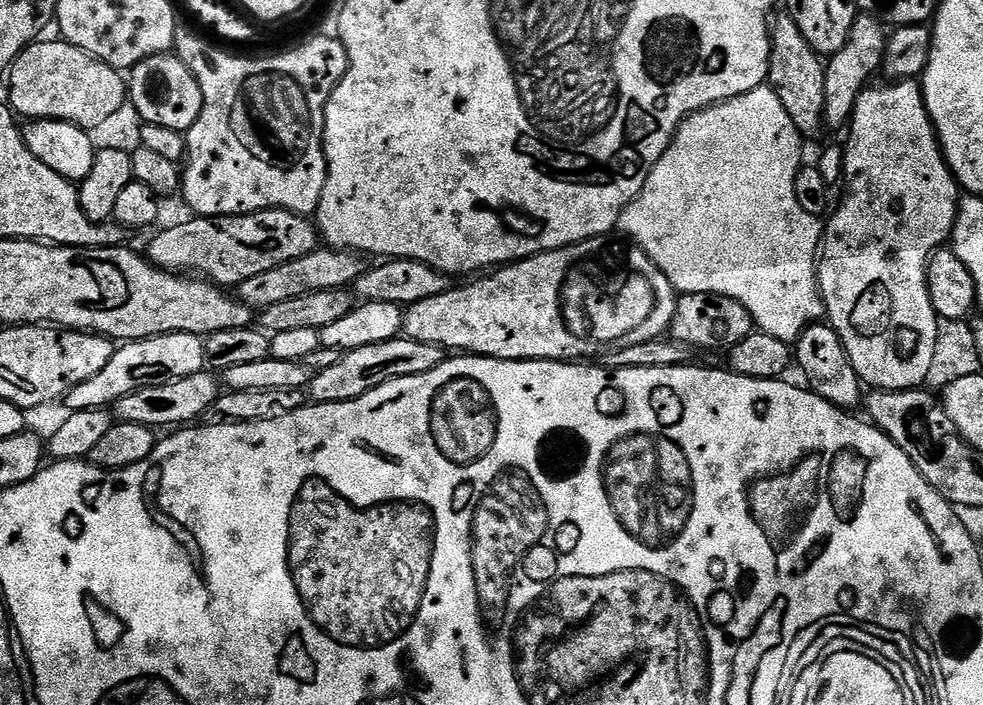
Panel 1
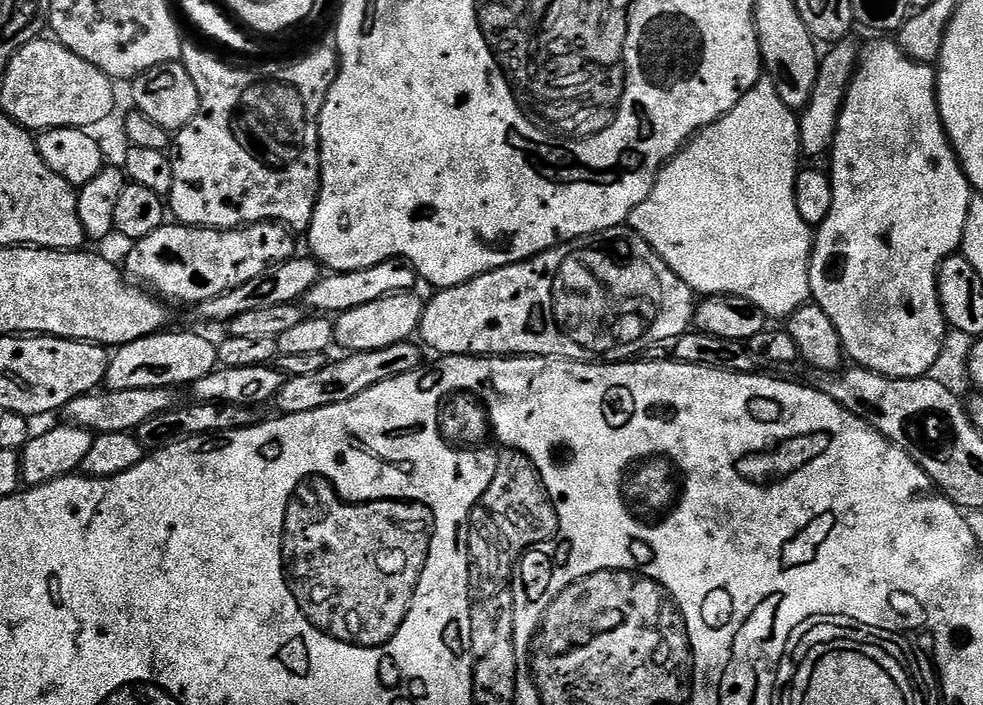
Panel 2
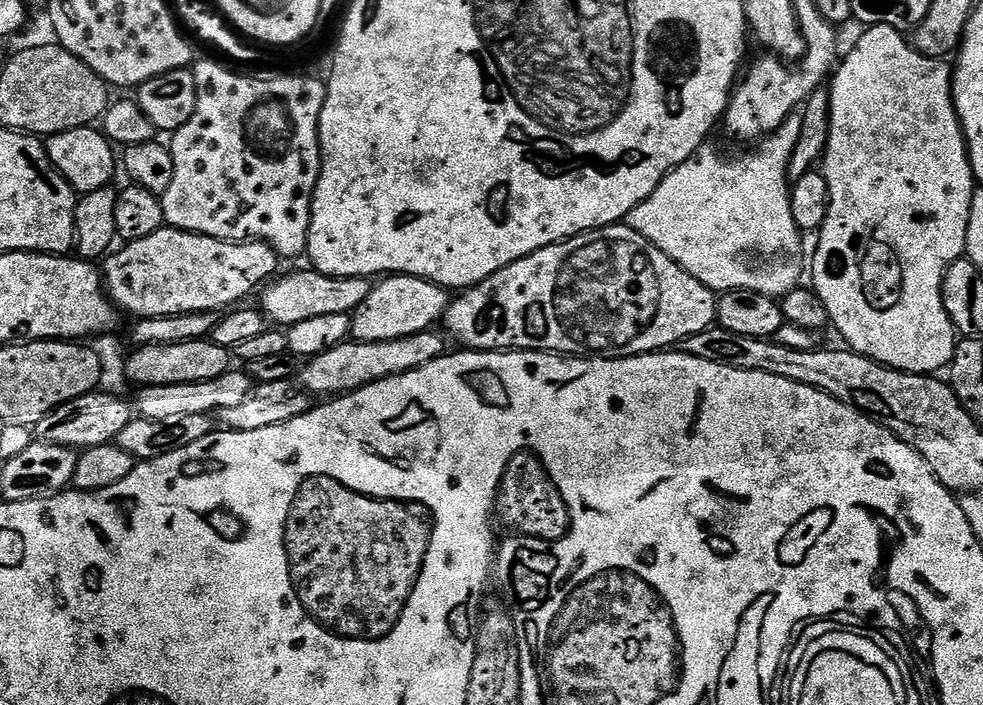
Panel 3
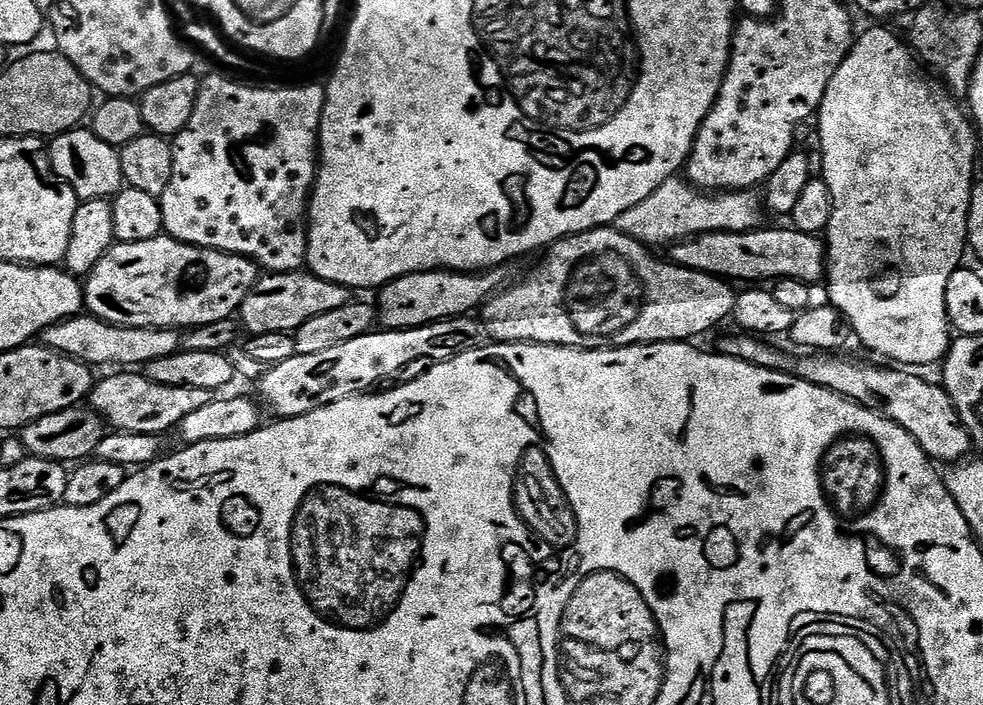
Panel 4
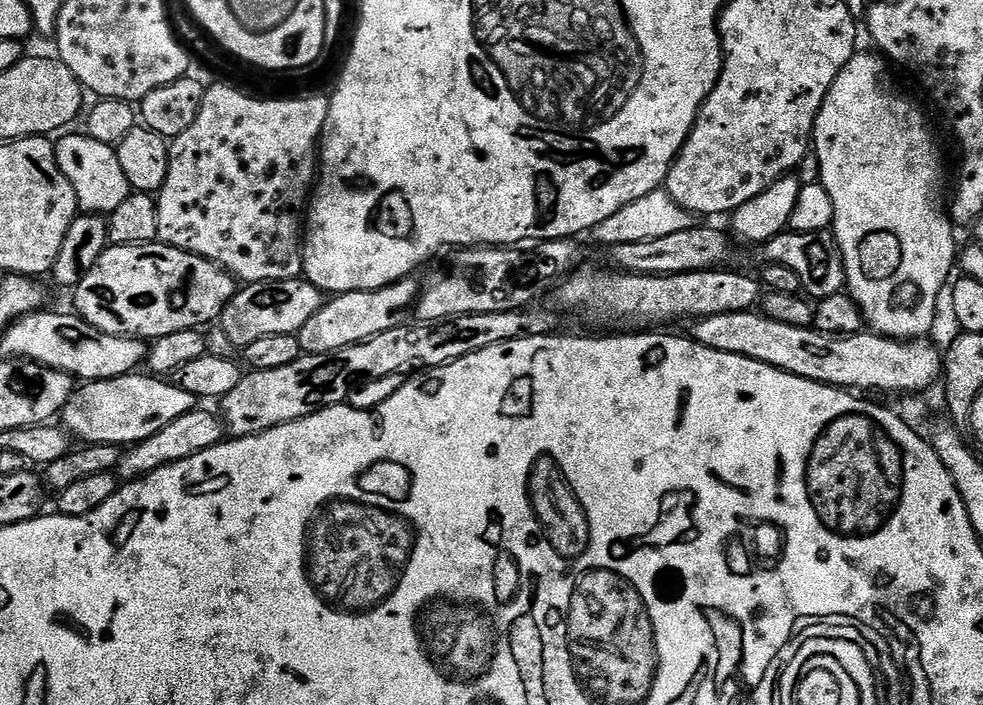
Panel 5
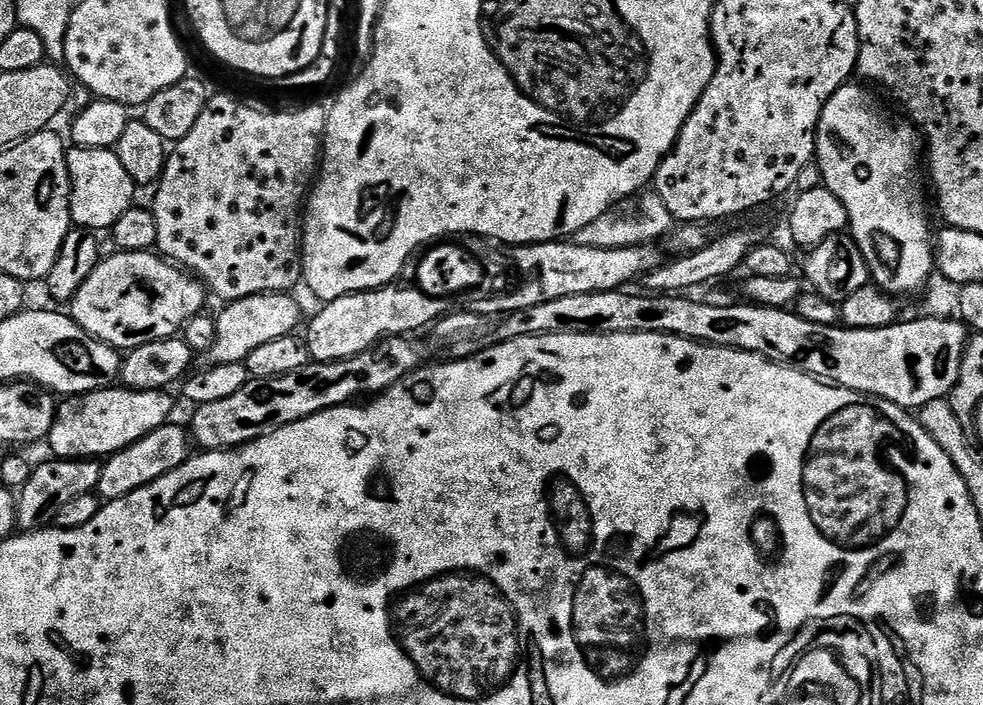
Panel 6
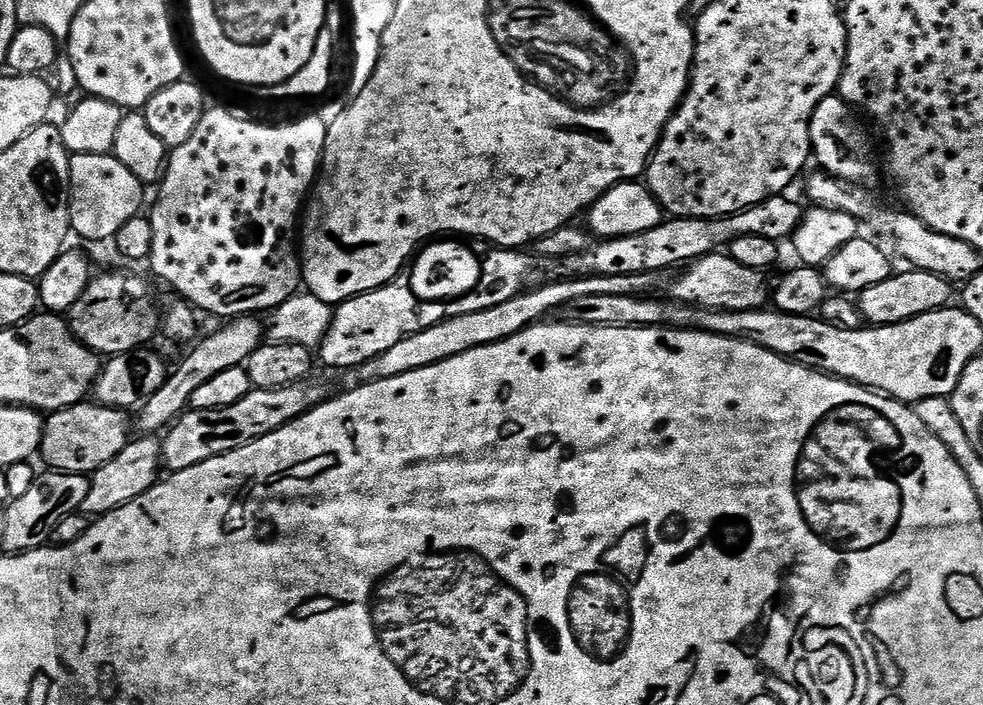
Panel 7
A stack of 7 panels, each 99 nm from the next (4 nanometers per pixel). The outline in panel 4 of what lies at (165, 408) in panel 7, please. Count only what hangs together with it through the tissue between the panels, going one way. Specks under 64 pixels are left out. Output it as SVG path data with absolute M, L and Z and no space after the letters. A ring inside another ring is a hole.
M311 271L274 272L261 275L257 280L248 297L242 302L238 320L243 331L254 336L275 332L295 333L297 328L310 322L310 318L318 318L318 314L338 310L353 303L353 300L353 293L345 284L326 282L312 275Z

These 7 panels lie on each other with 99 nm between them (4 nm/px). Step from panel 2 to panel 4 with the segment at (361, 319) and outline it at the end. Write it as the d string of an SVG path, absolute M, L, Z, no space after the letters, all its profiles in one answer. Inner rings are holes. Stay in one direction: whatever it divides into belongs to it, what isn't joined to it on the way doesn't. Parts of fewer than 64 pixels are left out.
M411 272L391 280L379 289L378 320L384 328L417 328L439 320L453 320L456 316L469 315L493 291L488 274L473 275L470 272Z

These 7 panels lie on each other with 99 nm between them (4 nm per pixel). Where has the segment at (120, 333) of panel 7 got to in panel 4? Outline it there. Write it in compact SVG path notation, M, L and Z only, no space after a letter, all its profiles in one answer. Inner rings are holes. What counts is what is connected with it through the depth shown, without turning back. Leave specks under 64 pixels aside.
M161 234L150 238L150 242L113 244L83 281L84 307L99 320L123 328L191 330L210 322L233 319L261 275L260 265L250 258L184 244L181 240L173 240L171 236Z

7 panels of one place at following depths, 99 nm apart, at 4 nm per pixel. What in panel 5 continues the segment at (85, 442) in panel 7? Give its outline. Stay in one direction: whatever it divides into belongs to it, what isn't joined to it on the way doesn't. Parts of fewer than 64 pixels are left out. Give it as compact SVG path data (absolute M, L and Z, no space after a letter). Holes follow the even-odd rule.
M129 374L81 383L70 402L66 402L62 413L63 427L85 445L131 446L150 438L150 434L158 434L162 426L170 426L174 418L182 418L182 414L197 407L198 398L177 384L151 374L140 375Z

